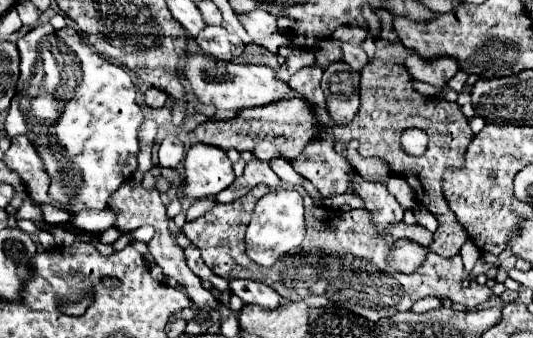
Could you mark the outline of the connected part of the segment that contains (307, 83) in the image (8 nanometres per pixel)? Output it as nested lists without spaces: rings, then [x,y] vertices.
[[[313,64],[313,66],[305,66],[301,68],[295,76],[291,76],[289,84],[295,92],[299,92],[303,98],[307,98],[311,104],[315,104],[315,112],[317,112],[317,122],[327,126],[329,124],[329,114],[325,110],[325,96],[323,90],[319,86],[321,82],[321,74],[323,70]]]

